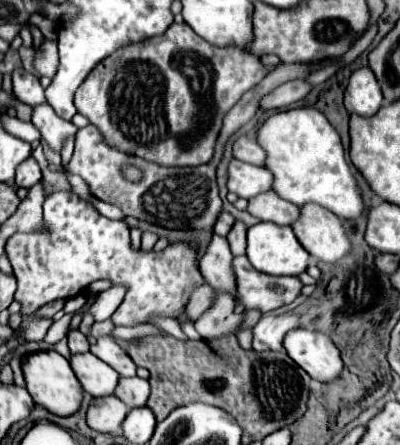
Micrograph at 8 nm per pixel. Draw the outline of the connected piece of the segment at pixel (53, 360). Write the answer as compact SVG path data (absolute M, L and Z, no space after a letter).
M45 350L45 352L29 354L23 362L23 374L25 374L27 390L33 396L33 400L39 406L47 408L51 414L71 416L79 410L79 406L83 402L83 388L81 388L77 376L73 374L73 368L69 366L69 360L63 358L59 352Z

